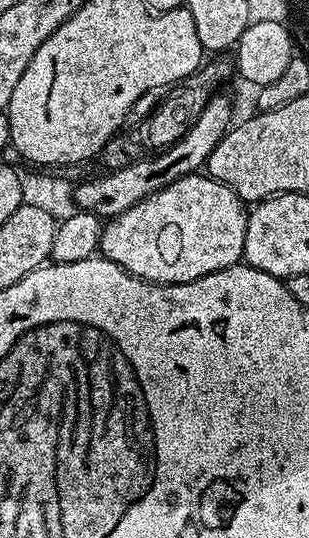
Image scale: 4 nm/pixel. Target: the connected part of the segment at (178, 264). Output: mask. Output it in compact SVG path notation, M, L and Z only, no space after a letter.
M204 172L187 174L178 180L174 180L174 184L170 184L166 188L162 188L150 196L146 196L146 200L134 204L134 208L126 208L121 214L109 217L107 221L104 222L104 231L100 237L99 253L103 255L103 257L110 259L114 264L121 266L126 272L130 272L134 276L143 278L145 282L163 282L165 284L170 282L189 282L190 280L198 280L210 272L218 272L222 268L235 266L241 259L243 259L247 223L248 210L246 209L245 203L241 202L240 197L234 193L229 186L208 177L207 173Z

